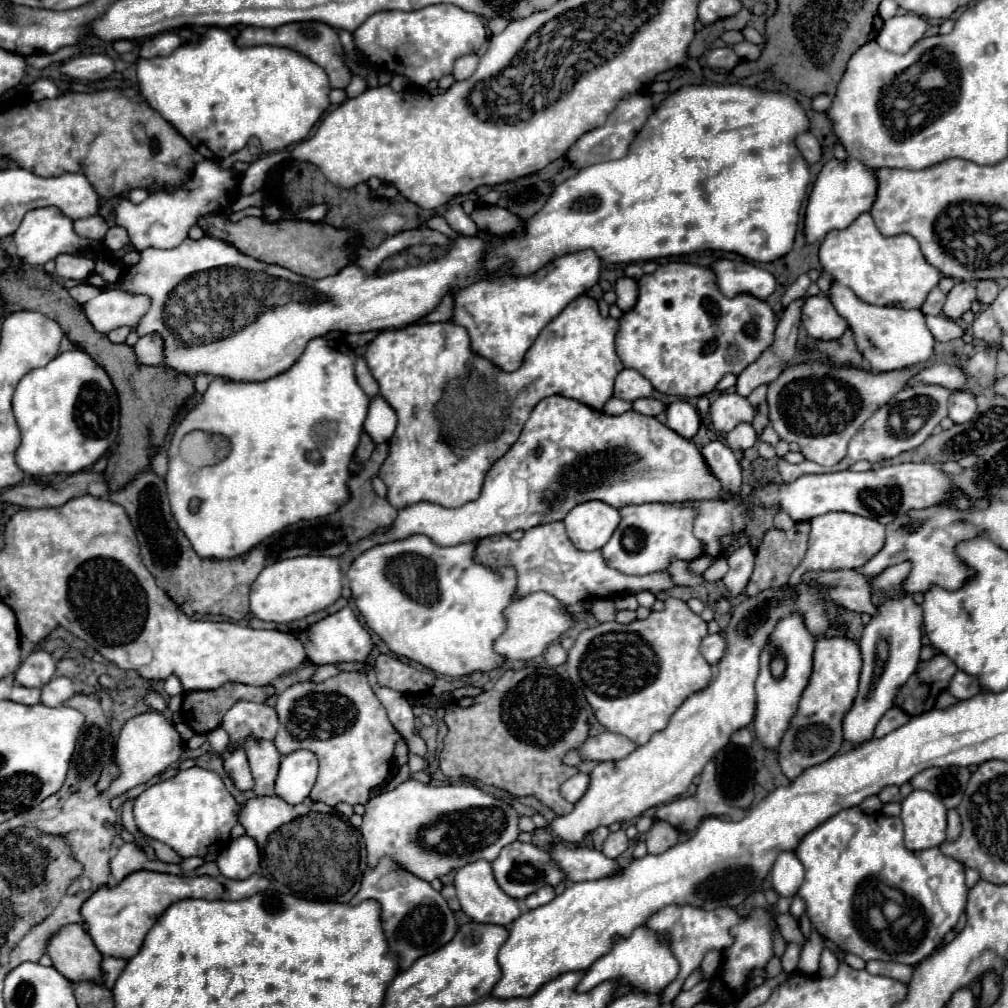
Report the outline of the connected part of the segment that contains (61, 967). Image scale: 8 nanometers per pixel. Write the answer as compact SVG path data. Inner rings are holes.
M80 923L60 927L46 943L52 965L70 981L92 979L100 983L102 955Z

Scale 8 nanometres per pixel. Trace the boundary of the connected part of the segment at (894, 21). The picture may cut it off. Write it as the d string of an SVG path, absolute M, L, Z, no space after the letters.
M896 15L884 21L876 43L892 53L908 53L908 49L926 33L926 21L918 15Z

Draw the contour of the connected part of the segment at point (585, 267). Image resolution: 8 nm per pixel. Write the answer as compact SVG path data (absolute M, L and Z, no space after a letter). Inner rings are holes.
M594 251L566 253L530 275L514 275L514 263L508 261L494 269L492 275L454 289L452 323L464 327L470 335L472 353L492 361L504 371L516 371L524 363L524 353L536 341L536 333L546 327L570 301L584 295L598 283L600 259Z

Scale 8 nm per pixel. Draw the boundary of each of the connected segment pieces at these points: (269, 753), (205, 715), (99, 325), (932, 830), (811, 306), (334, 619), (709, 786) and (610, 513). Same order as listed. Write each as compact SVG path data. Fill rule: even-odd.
M254 741L246 743L246 755L250 761L250 769L254 775L254 793L256 795L272 795L276 773L280 769L280 753L272 741Z
M228 683L214 691L190 691L184 695L180 715L182 715L182 721L194 733L204 735L220 725L222 715L238 699L264 703L272 695L274 695L274 687L252 687L252 685L240 685L240 683Z
M106 289L82 305L86 317L100 333L108 333L122 325L134 327L148 311L148 307L150 299L146 295L132 295L120 289Z
M912 791L902 801L902 823L906 831L906 847L924 851L940 847L946 839L946 807L928 791Z
M824 295L806 297L802 307L802 325L808 335L818 341L836 341L848 331L848 321L840 317L832 305L832 301Z
M344 607L338 613L332 613L320 621L316 621L314 625L306 627L306 629L298 629L294 631L296 639L302 641L308 659L312 663L324 665L324 663L342 663L342 661L358 661L364 663L372 651L372 641L370 641L370 633L358 623L356 615L352 609Z
M712 759L702 771L702 781L696 793L686 799L676 799L660 805L656 809L656 819L668 821L678 831L694 831L698 823L710 815L726 815L732 821L740 821L746 815L746 811L726 805L722 795L714 793L714 779L716 779L716 767Z
M586 501L566 515L564 525L570 541L578 549L596 551L608 543L620 525L620 511L602 501Z

